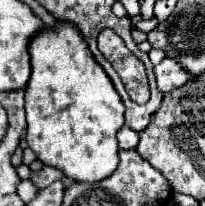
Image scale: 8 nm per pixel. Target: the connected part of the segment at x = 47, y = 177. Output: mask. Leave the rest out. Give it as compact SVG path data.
M43 166L39 172L33 172L31 180L37 184L37 188L47 188L51 182L55 180L61 180L65 174L61 170L55 170L55 168L49 168L49 166Z

